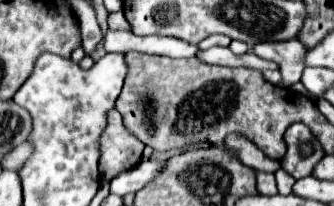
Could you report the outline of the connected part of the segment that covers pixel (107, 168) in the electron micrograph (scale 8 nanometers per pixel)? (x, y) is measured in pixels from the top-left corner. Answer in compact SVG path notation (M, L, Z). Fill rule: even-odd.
M110 110L108 128L102 134L100 150L100 174L104 176L104 180L112 180L116 174L134 168L142 160L144 144L126 130L122 116L116 110Z

